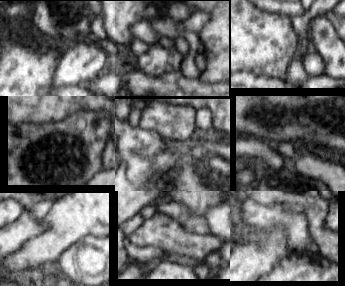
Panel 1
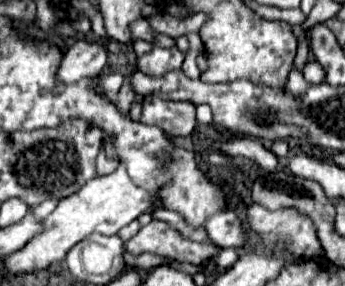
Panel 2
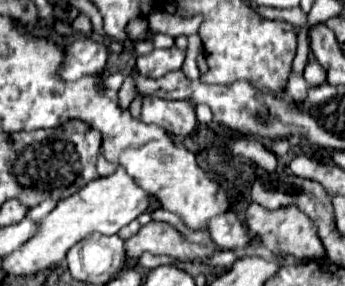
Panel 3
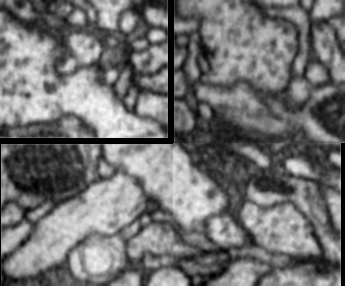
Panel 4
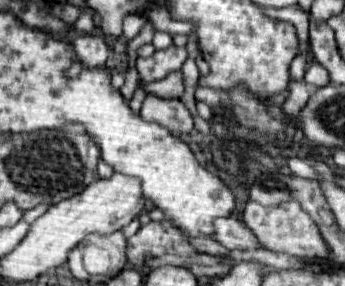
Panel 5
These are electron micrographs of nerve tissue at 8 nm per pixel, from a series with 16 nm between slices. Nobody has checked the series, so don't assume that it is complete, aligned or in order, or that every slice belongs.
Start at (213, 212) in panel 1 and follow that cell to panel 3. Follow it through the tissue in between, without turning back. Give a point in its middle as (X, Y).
(227, 231)

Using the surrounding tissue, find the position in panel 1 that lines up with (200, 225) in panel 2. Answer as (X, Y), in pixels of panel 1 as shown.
(203, 218)

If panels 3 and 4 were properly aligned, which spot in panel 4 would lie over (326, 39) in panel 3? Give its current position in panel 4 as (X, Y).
(327, 38)

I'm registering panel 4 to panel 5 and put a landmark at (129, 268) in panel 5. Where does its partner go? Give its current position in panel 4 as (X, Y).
(130, 269)

